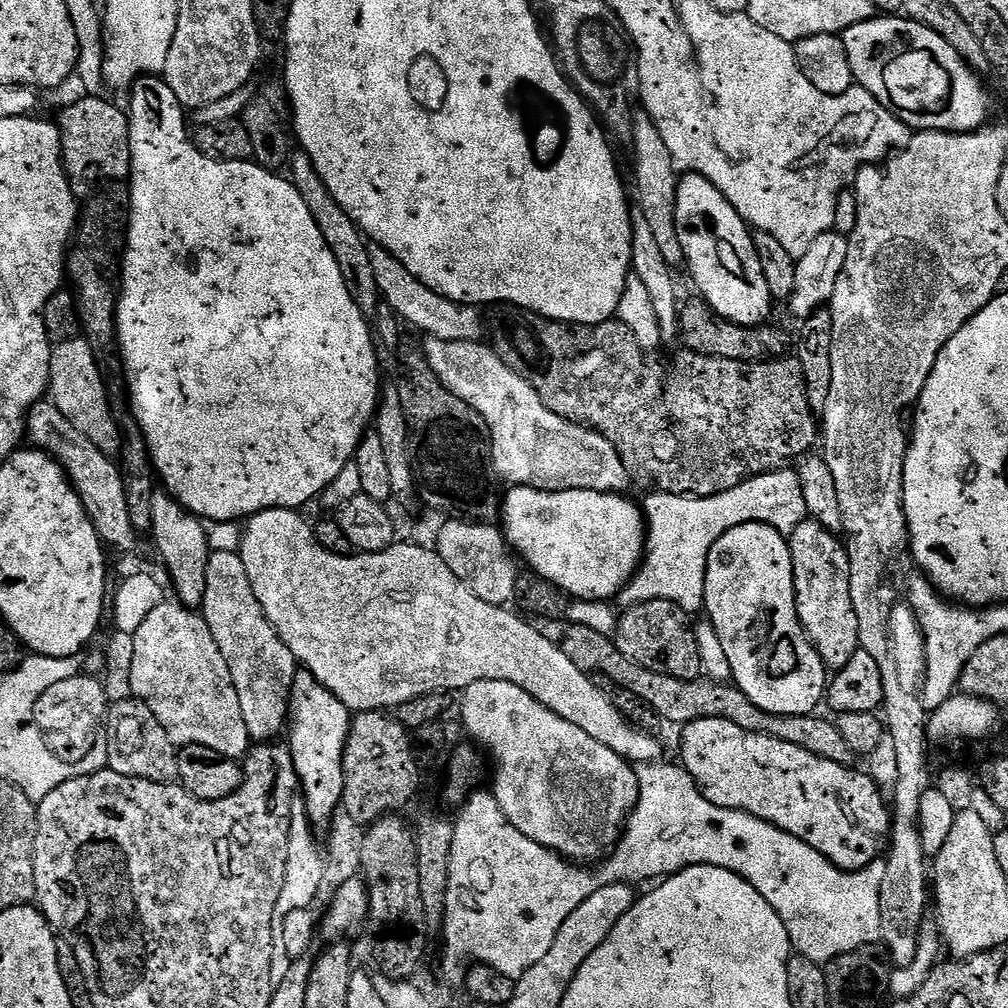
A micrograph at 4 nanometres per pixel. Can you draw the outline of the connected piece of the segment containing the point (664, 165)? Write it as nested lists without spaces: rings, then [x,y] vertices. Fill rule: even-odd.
[[[640,110],[633,115],[632,118],[632,134],[630,137],[632,143],[632,152],[636,155],[636,192],[634,188],[634,196],[638,199],[638,207],[642,210],[642,214],[646,218],[646,222],[651,226],[654,238],[658,241],[658,246],[662,250],[662,258],[666,258],[666,262],[673,266],[683,265],[684,250],[682,242],[678,238],[678,230],[676,229],[676,185],[678,183],[678,169],[674,158],[670,154],[670,149],[666,147],[666,142],[662,142],[662,134],[658,130],[658,126],[648,117],[647,112]]]

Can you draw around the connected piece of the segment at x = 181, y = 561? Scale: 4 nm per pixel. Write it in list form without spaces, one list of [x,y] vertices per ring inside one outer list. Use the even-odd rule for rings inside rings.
[[[157,490],[151,495],[150,514],[152,526],[150,535],[156,539],[160,556],[168,567],[168,576],[172,579],[175,599],[186,608],[199,609],[206,594],[206,566],[210,562],[213,550],[208,544],[208,528],[205,521],[181,506],[167,490]]]

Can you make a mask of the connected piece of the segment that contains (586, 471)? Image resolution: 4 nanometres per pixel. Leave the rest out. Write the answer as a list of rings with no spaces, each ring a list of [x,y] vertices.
[[[428,338],[423,342],[424,357],[441,382],[474,406],[488,423],[494,445],[492,461],[501,481],[512,486],[590,488],[617,494],[630,484],[628,467],[616,447],[600,432],[570,422],[547,408],[534,386],[504,361],[495,347],[487,348],[480,340]]]

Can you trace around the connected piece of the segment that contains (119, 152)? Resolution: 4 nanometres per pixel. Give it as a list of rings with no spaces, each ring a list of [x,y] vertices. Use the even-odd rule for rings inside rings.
[[[84,94],[81,95],[81,100],[77,104],[72,104],[64,113],[58,117],[60,125],[60,137],[62,138],[62,146],[64,147],[64,169],[68,171],[69,180],[80,184],[104,184],[107,180],[124,180],[127,181],[132,174],[132,150],[130,140],[130,126],[128,125],[128,112],[125,109],[120,109],[118,105],[111,104],[108,100],[103,100],[103,95],[100,94]]]

